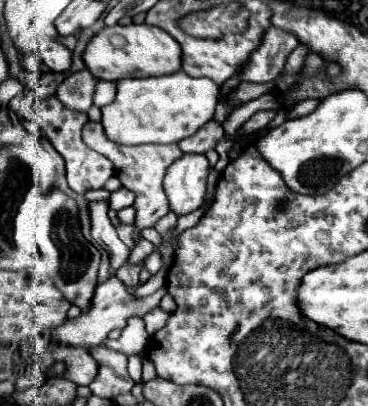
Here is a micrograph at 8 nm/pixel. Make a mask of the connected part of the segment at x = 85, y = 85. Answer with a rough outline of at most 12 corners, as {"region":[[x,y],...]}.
{"region":[[87,69],[69,73],[57,99],[71,111],[87,113],[95,83]]}

